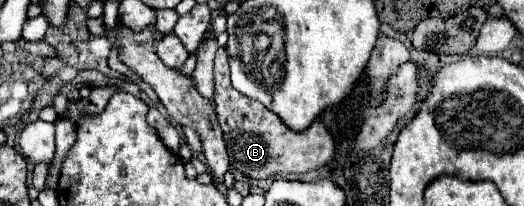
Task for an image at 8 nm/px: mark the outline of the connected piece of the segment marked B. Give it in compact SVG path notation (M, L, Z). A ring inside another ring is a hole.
M218 48L216 60L214 60L214 104L218 122L224 130L224 138L228 144L228 156L232 166L242 172L244 176L252 180L262 180L270 176L280 174L304 174L310 170L318 170L326 164L330 164L336 156L336 144L328 128L314 120L310 128L304 132L294 132L292 128L286 128L278 114L270 112L260 102L254 102L242 94L238 94L230 84L230 62L226 48Z

